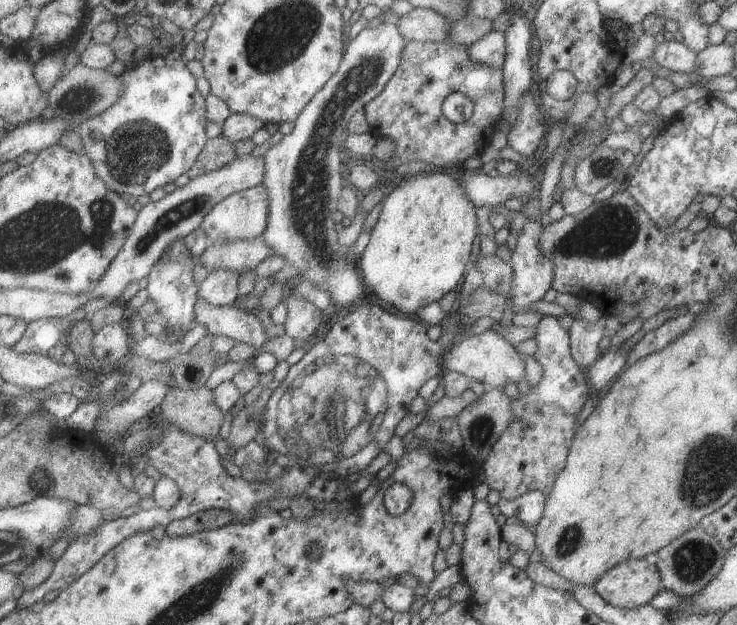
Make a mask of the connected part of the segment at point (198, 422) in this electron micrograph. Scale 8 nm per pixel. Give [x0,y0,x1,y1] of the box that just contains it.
[160,385,224,441]

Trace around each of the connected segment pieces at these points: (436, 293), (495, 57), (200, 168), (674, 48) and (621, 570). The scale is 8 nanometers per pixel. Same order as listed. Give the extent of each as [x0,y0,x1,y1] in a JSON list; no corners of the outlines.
[[359,170,479,315],[470,31,507,69],[187,134,238,178],[651,40,696,72],[592,558,660,609]]

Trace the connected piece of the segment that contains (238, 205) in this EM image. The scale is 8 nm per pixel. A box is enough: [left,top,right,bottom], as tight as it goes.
[202,183,270,242]

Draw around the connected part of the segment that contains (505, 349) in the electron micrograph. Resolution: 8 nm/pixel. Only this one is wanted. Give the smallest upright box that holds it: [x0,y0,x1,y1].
[443,328,525,389]

